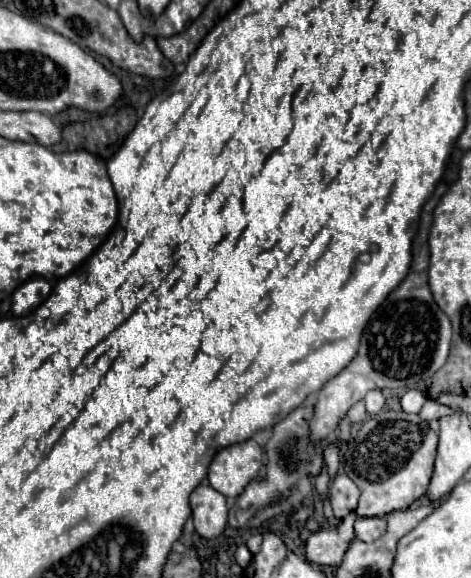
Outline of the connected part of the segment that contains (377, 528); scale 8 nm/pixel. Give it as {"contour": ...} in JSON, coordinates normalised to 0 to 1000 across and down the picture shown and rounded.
{"contour":[[[760,894],[752,905],[756,933],[769,933],[773,939],[798,936],[820,919],[820,901],[811,894]]]}

